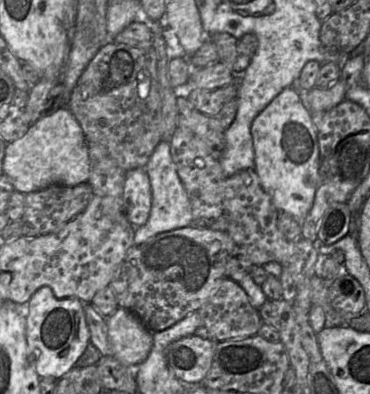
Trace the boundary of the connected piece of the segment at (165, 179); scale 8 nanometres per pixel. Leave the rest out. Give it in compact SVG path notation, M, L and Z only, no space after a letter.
M163 140L155 147L145 169L151 184L152 205L147 222L140 227L135 227L135 245L140 245L160 233L193 224L191 203L172 160L169 140Z

